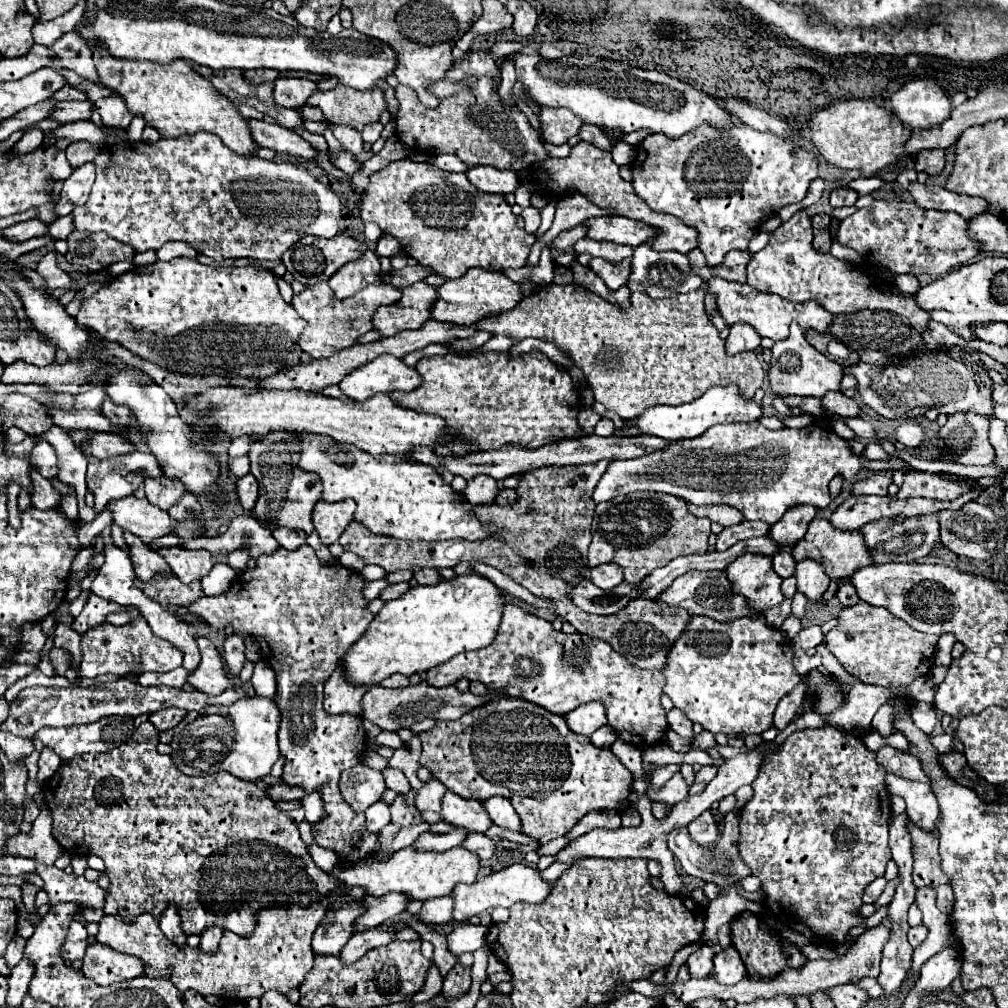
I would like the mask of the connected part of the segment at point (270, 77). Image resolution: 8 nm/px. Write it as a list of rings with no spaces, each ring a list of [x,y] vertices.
[[[258,69],[254,77],[250,77],[250,73],[246,73],[246,79],[252,83],[266,83],[266,81],[274,81],[278,77],[276,69]]]

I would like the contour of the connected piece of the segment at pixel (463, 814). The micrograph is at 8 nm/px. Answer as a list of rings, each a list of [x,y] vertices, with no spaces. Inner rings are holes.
[[[450,791],[442,799],[442,817],[450,825],[466,827],[478,833],[486,833],[494,825],[482,803],[476,799],[462,799]]]

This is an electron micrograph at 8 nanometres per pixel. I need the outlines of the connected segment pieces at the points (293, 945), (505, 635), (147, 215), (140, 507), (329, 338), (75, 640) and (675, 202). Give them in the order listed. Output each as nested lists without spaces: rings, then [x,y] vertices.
[[[320,903],[308,907],[290,905],[262,909],[256,913],[256,927],[248,937],[224,931],[220,947],[214,953],[204,953],[198,947],[178,947],[176,943],[168,941],[160,931],[158,919],[148,913],[138,915],[134,921],[104,915],[96,941],[118,953],[138,957],[148,977],[166,977],[180,991],[196,989],[200,995],[218,995],[224,999],[244,1001],[250,997],[262,997],[270,989],[288,993],[292,987],[302,983],[302,977],[306,977],[314,959],[310,941],[324,913],[326,907]]]
[[[506,605],[502,625],[494,643],[486,649],[462,653],[428,671],[430,685],[454,685],[460,677],[482,681],[488,689],[502,689],[506,697],[522,697],[534,701],[552,713],[576,709],[588,701],[602,701],[608,725],[622,741],[646,749],[660,743],[668,731],[666,711],[660,705],[664,675],[630,665],[606,641],[588,635],[566,635],[556,631],[552,623],[526,613],[516,605]]]
[[[210,133],[160,139],[158,143],[124,141],[114,147],[104,147],[102,153],[96,155],[94,165],[96,181],[88,201],[74,209],[74,225],[88,233],[104,231],[116,241],[132,245],[138,253],[150,249],[156,251],[168,241],[184,241],[214,261],[232,257],[276,261],[286,249],[300,241],[304,233],[332,239],[338,233],[342,219],[342,203],[338,195],[316,181],[308,171],[290,163],[238,157]]]
[[[134,495],[112,501],[108,509],[112,509],[114,523],[118,527],[128,529],[134,535],[142,537],[144,543],[150,543],[152,539],[158,539],[164,535],[172,535],[178,525],[168,515],[168,511],[158,509],[156,505],[150,505],[150,501],[138,499]]]
[[[326,281],[312,285],[312,287],[304,287],[302,293],[296,293],[292,299],[292,307],[296,309],[296,313],[300,317],[304,317],[306,327],[298,339],[298,345],[302,351],[306,351],[312,359],[322,359],[322,357],[330,357],[334,353],[338,353],[338,349],[346,349],[358,343],[358,339],[368,333],[374,325],[374,313],[378,307],[382,305],[392,305],[398,303],[402,297],[400,289],[394,289],[392,285],[386,285],[382,281],[376,281],[372,285],[368,285],[366,289],[358,291],[354,297],[348,299],[336,299],[330,285]]]
[[[64,601],[58,609],[60,613],[60,623],[56,625],[56,637],[54,637],[54,647],[58,649],[64,649],[66,653],[70,653],[70,661],[74,669],[80,667],[80,661],[82,661],[82,651],[80,651],[80,635],[74,633],[70,629],[70,621],[72,617],[68,615],[68,601]]]
[[[744,123],[732,125],[728,131],[714,129],[712,125],[702,125],[692,133],[678,139],[670,139],[662,133],[646,137],[636,147],[636,159],[632,161],[634,191],[638,197],[650,205],[654,211],[676,215],[678,219],[694,225],[698,229],[700,251],[706,255],[710,265],[720,265],[728,251],[748,249],[748,241],[760,229],[760,221],[766,215],[776,215],[784,205],[798,203],[806,197],[810,181],[818,177],[818,159],[790,139],[778,137],[774,133],[760,133]]]

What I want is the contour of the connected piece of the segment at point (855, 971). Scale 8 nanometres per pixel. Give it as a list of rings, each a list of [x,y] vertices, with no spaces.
[[[886,919],[874,927],[874,929],[868,929],[866,933],[862,933],[856,943],[846,951],[846,955],[842,957],[836,957],[832,961],[826,961],[826,959],[816,959],[816,961],[806,961],[806,965],[802,965],[800,969],[784,969],[780,971],[776,977],[770,977],[770,979],[742,979],[740,983],[736,985],[720,985],[714,977],[706,977],[706,979],[688,979],[686,983],[680,983],[680,981],[674,981],[672,987],[666,987],[666,985],[654,985],[652,981],[648,979],[636,979],[636,981],[630,981],[628,987],[630,991],[636,991],[636,993],[642,993],[646,997],[654,997],[654,999],[664,999],[664,995],[668,991],[672,991],[680,1001],[684,1001],[686,1005],[696,1001],[696,999],[702,999],[702,997],[718,997],[722,1001],[728,1001],[728,999],[734,999],[736,1003],[750,1003],[758,997],[776,997],[776,995],[788,995],[788,997],[796,997],[796,995],[804,995],[804,997],[810,997],[810,993],[818,991],[818,989],[832,989],[836,985],[844,985],[844,983],[856,983],[864,977],[878,977],[880,975],[880,955],[882,955],[882,945],[886,943]]]

